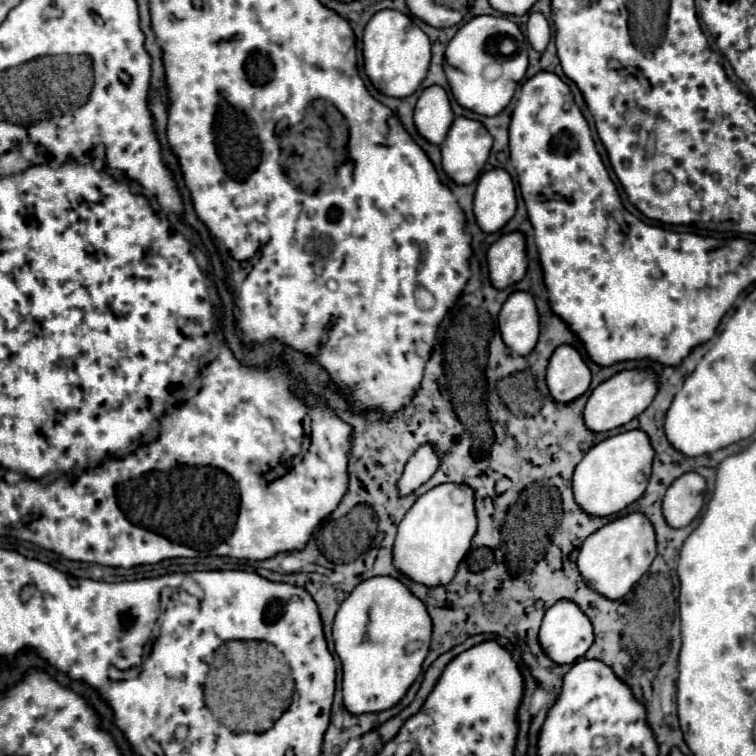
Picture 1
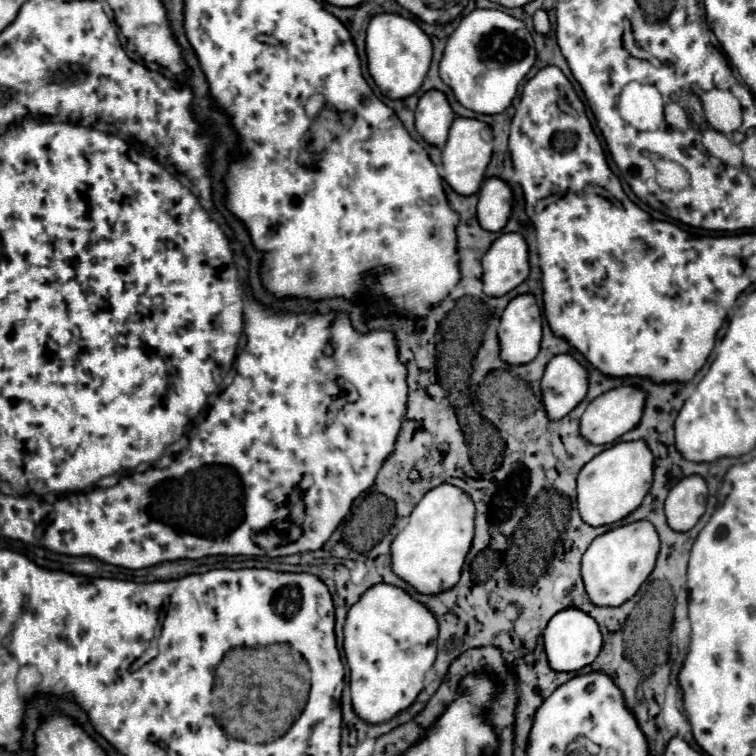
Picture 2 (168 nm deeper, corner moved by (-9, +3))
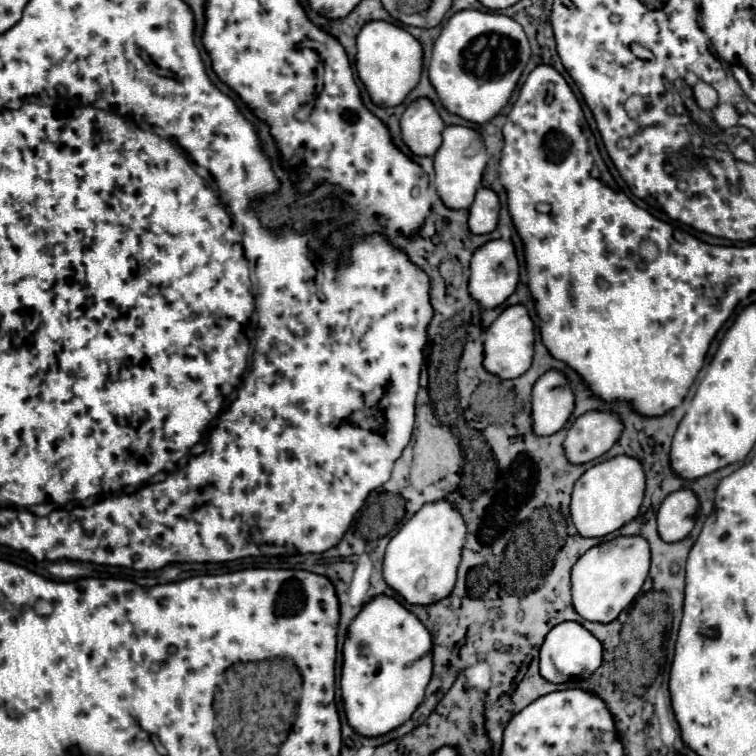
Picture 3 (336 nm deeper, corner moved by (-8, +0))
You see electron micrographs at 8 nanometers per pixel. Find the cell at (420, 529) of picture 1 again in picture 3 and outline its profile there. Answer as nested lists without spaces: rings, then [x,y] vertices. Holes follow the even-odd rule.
[[[446,501],[426,503],[404,527],[390,539],[382,577],[390,589],[400,593],[412,605],[430,605],[446,599],[456,583],[456,569],[460,565],[460,553],[466,541],[466,525],[462,515]]]

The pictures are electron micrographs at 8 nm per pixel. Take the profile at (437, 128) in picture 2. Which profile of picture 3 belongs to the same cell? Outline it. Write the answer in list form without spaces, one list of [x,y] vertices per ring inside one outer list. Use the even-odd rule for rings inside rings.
[[[430,99],[412,101],[400,117],[400,135],[404,145],[418,157],[432,157],[442,145],[444,121]]]

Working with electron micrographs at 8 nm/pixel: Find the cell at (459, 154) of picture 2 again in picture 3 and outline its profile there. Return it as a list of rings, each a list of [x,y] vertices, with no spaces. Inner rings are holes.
[[[450,125],[444,127],[442,131],[442,145],[436,151],[436,155],[432,157],[434,161],[434,171],[436,171],[436,193],[442,199],[442,203],[448,209],[468,209],[470,203],[474,201],[474,195],[480,187],[480,179],[482,179],[482,171],[486,167],[486,153],[480,151],[476,157],[468,159],[464,157],[464,149],[478,137],[478,133],[470,127],[460,127],[460,125]]]

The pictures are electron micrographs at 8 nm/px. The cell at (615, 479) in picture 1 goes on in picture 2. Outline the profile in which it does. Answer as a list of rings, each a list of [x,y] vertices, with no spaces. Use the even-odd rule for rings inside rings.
[[[645,440],[617,442],[597,454],[583,466],[577,476],[577,504],[579,514],[589,526],[613,524],[641,506],[653,482],[653,452]]]

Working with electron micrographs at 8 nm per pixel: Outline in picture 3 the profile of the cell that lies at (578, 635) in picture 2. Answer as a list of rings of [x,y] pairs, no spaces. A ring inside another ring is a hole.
[[[560,623],[550,629],[540,647],[540,675],[550,683],[566,683],[572,677],[588,679],[602,665],[602,643],[580,623]]]

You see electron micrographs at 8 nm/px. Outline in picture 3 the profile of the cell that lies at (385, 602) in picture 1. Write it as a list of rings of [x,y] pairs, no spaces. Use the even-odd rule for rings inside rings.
[[[380,595],[362,607],[362,611],[348,627],[348,637],[344,643],[342,679],[340,679],[346,719],[356,733],[360,733],[362,737],[386,735],[412,717],[412,713],[424,699],[424,689],[432,675],[430,641],[432,639],[426,627],[422,627],[422,623],[418,623],[418,619],[414,619],[414,615],[410,615],[410,611],[406,611],[396,599]]]

